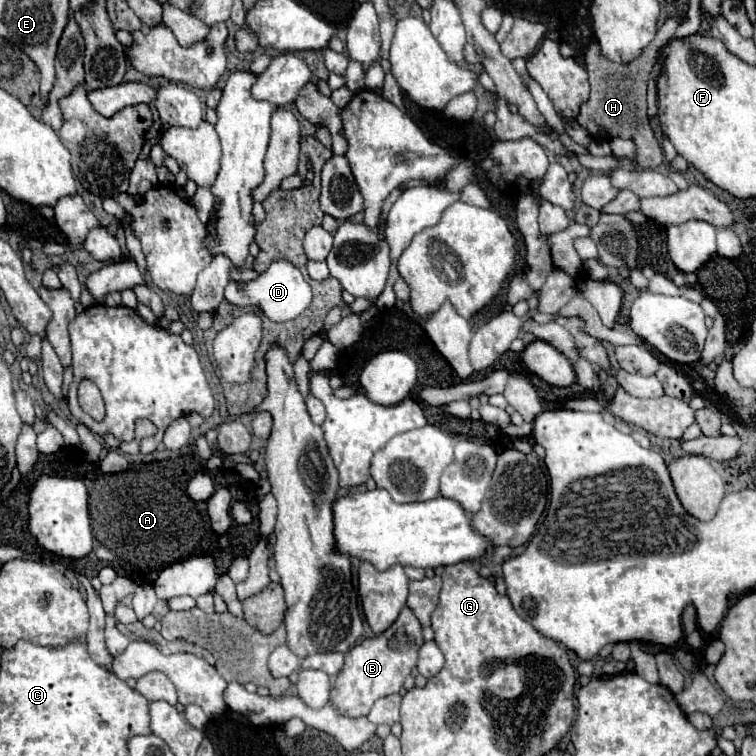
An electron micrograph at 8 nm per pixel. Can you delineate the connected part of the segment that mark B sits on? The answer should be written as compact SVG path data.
M404 607L400 617L396 619L396 623L390 629L386 629L378 637L360 641L358 645L354 645L350 649L350 653L346 653L344 667L336 677L334 689L330 691L332 705L348 717L360 717L370 711L370 705L374 705L374 701L378 697L398 693L402 689L404 679L416 667L418 649L422 643L424 643L422 625L416 619L416 615L412 613L412 609Z

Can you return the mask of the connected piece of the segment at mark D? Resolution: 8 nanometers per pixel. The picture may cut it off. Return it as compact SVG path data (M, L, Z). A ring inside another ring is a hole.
M278 259L278 261L272 261L266 271L262 271L256 279L248 281L248 283L230 281L224 289L224 299L228 303L240 305L240 307L256 305L264 311L264 315L268 315L270 321L284 323L284 321L296 319L312 303L312 287L292 261Z

